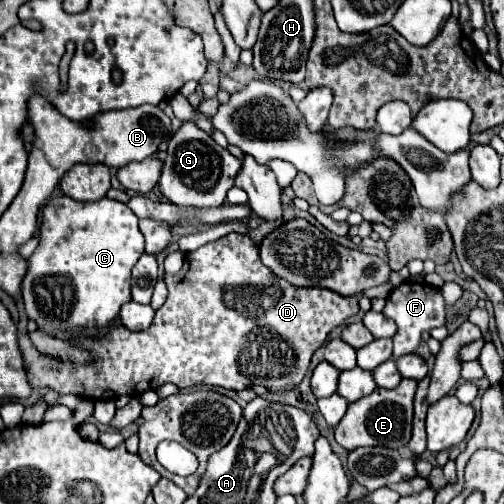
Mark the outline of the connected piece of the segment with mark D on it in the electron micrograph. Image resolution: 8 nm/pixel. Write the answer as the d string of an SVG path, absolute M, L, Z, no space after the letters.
M227 234L225 238L217 240L217 242L209 242L201 248L197 248L195 252L189 252L187 258L185 258L185 264L181 268L179 274L163 274L163 280L167 284L167 290L169 290L169 296L167 296L167 302L157 310L155 314L155 320L153 324L143 330L143 332L133 332L121 326L121 324L115 324L109 328L106 335L89 337L79 335L75 337L69 337L68 341L81 347L83 350L87 350L91 354L91 364L77 364L77 362L63 362L59 360L57 356L47 356L47 354L41 354L29 340L29 336L19 336L19 346L21 346L21 352L23 352L23 360L25 360L25 366L27 366L27 374L29 374L29 380L35 388L53 388L55 392L59 394L75 394L75 396L81 396L81 398L89 398L89 400L115 400L117 396L139 396L147 390L157 390L159 386L167 384L167 382L173 382L175 386L179 388L191 388L191 386L197 386L197 384L207 384L207 386L221 386L221 388L227 388L227 390L245 390L245 388L251 388L255 384L263 384L269 392L289 392L293 390L305 376L307 368L309 368L309 362L311 362L311 356L313 352L327 340L327 334L337 328L341 322L345 322L347 318L355 316L359 312L359 296L341 296L333 290L325 290L325 288L299 288L299 286L293 286L289 282L285 282L283 278L277 278L259 258L259 246L249 238L249 236L243 236L243 234Z

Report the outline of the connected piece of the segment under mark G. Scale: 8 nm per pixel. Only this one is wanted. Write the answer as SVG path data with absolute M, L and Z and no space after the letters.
M183 124L169 140L167 158L159 178L159 190L175 206L221 206L239 168L241 160L221 148L211 136L207 136L195 124Z

